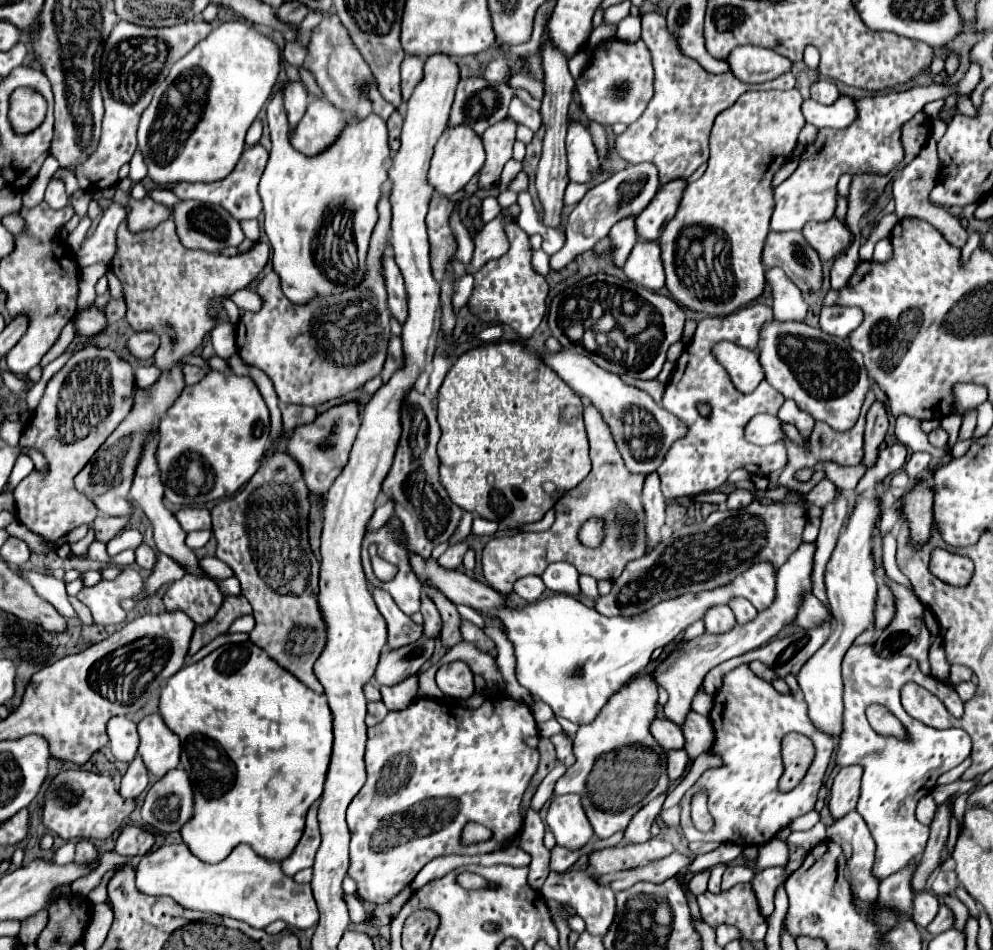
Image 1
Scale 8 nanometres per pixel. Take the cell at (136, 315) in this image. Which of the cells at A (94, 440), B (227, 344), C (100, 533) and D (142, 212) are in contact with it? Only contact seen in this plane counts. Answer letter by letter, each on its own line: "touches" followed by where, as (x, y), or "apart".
A: touches (95, 452)
B: touches (211, 330)
C: touches (113, 516)
D: touches (144, 230)

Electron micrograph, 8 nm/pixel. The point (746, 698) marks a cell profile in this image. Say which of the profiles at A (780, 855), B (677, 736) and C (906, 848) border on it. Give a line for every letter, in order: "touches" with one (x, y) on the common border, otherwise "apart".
A: touches (765, 842)
B: apart
C: touches (833, 752)

